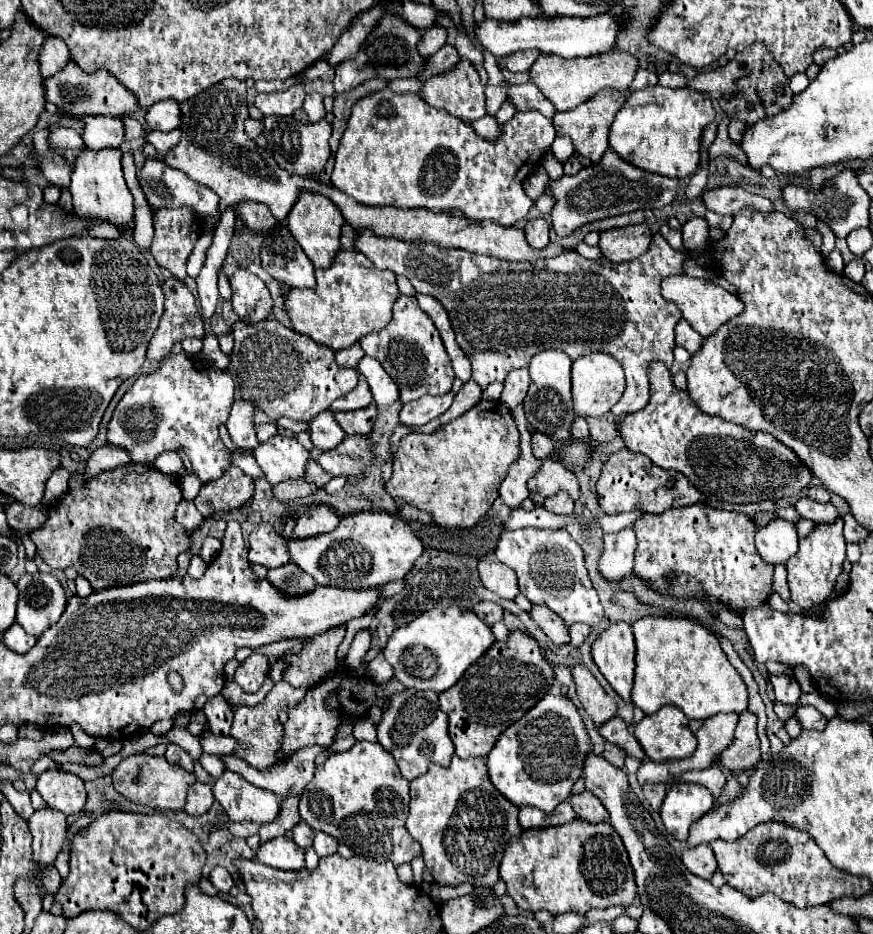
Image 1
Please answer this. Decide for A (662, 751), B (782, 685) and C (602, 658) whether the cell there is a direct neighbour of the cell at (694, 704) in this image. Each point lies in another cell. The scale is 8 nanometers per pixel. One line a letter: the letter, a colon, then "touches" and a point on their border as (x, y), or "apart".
A: touches (672, 705)
B: apart
C: touches (634, 662)

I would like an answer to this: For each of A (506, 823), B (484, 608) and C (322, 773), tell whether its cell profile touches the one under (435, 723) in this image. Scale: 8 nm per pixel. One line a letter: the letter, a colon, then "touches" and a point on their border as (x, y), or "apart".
A: touches (433, 764)
B: apart
C: touches (394, 759)

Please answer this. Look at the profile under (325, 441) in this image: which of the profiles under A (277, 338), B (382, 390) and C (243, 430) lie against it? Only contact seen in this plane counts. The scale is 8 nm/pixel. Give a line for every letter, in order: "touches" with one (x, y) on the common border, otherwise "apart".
A: touches (319, 413)
B: apart
C: apart

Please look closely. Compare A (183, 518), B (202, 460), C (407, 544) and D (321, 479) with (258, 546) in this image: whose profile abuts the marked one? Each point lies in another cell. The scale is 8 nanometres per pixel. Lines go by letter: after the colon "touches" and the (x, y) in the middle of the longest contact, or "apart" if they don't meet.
A: apart
B: apart
C: touches (288, 551)
D: apart

